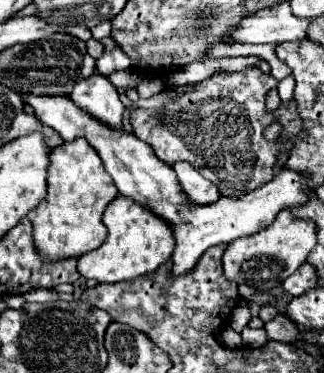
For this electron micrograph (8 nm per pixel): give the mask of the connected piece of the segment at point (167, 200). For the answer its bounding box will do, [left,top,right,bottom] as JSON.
[22,94,308,276]

